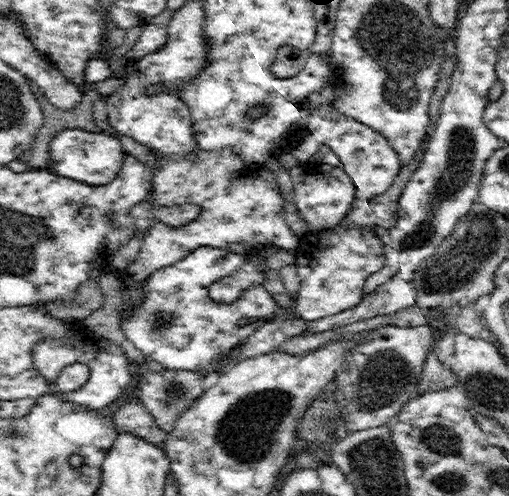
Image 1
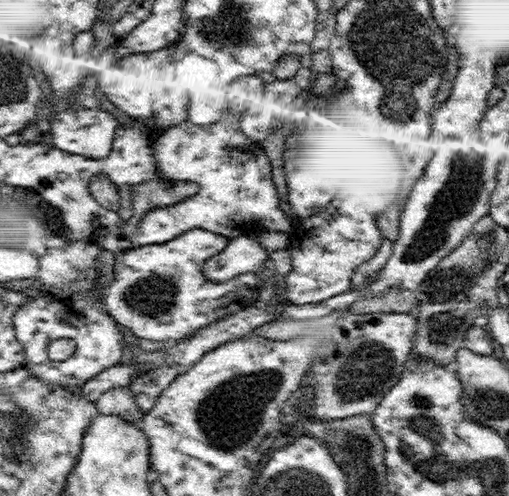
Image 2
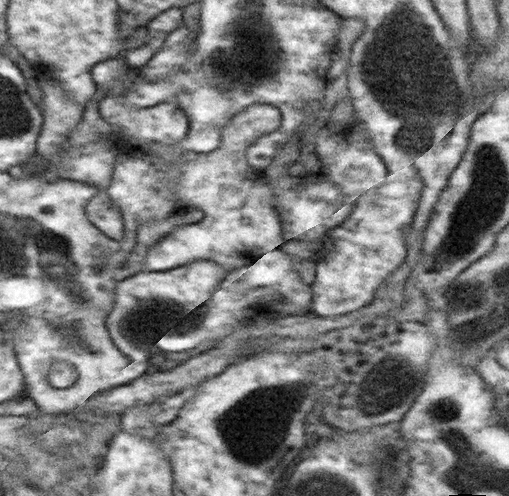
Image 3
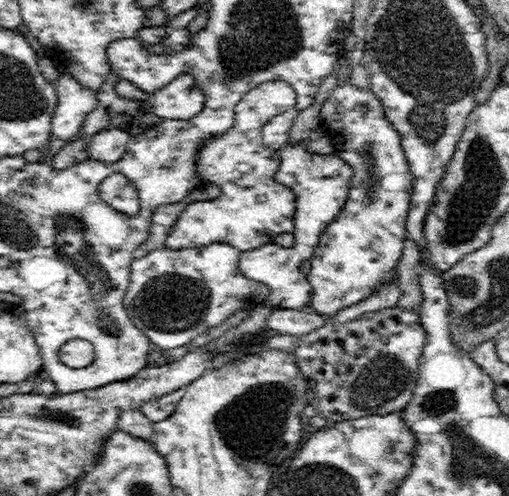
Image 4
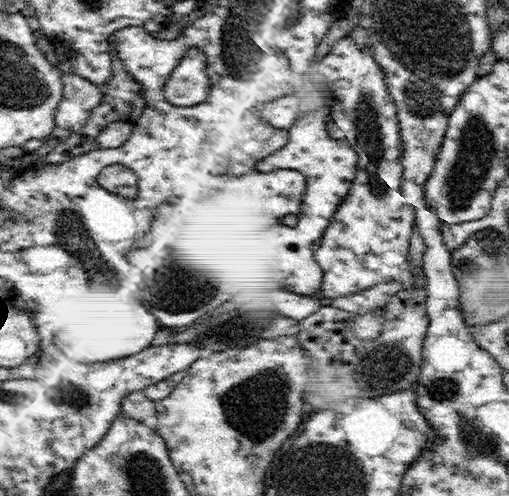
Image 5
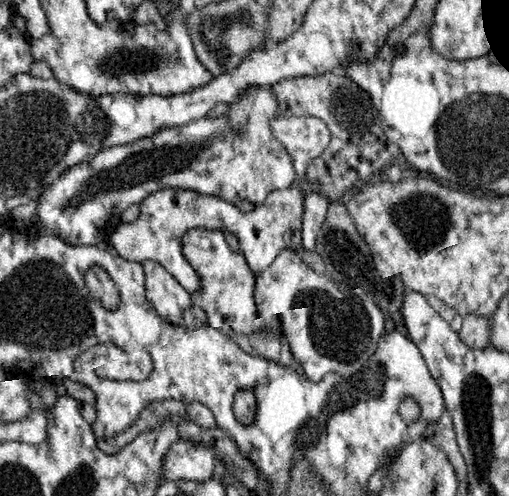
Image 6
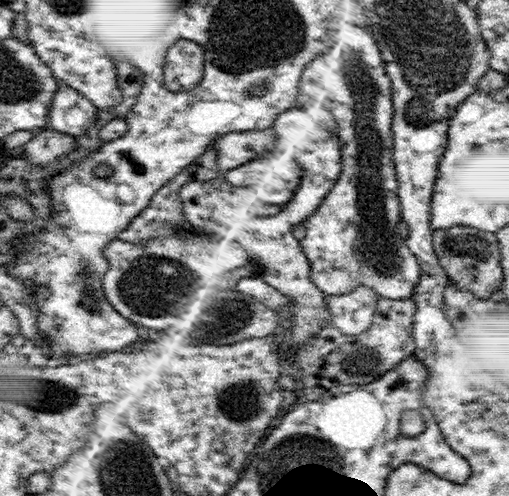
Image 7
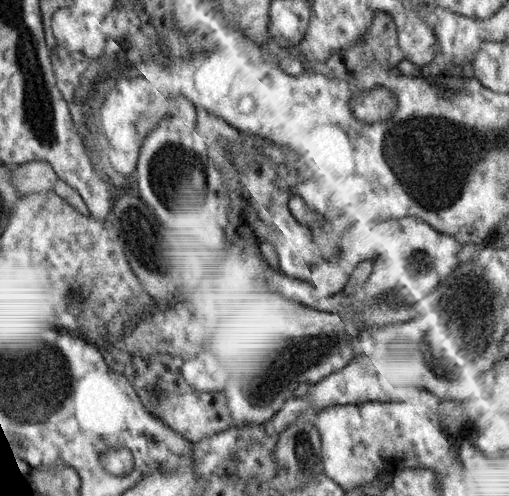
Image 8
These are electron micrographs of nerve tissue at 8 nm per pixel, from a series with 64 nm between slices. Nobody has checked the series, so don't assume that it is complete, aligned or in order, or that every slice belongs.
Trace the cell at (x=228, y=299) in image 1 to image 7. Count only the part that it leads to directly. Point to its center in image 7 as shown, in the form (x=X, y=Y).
(x=278, y=257)

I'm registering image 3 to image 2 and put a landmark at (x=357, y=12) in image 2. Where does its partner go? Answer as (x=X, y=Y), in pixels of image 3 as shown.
(x=373, y=42)

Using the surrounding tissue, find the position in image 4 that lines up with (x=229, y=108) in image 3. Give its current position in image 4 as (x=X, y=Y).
(x=243, y=86)

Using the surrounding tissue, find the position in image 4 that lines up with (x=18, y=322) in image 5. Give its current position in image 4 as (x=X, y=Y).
(x=19, y=336)

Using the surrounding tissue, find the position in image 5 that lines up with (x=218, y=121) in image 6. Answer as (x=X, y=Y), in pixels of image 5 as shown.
(x=405, y=238)

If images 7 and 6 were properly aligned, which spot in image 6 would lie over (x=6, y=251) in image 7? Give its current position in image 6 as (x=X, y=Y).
(x=347, y=479)

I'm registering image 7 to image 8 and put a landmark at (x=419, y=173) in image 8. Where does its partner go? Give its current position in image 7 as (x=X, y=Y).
(x=262, y=45)

